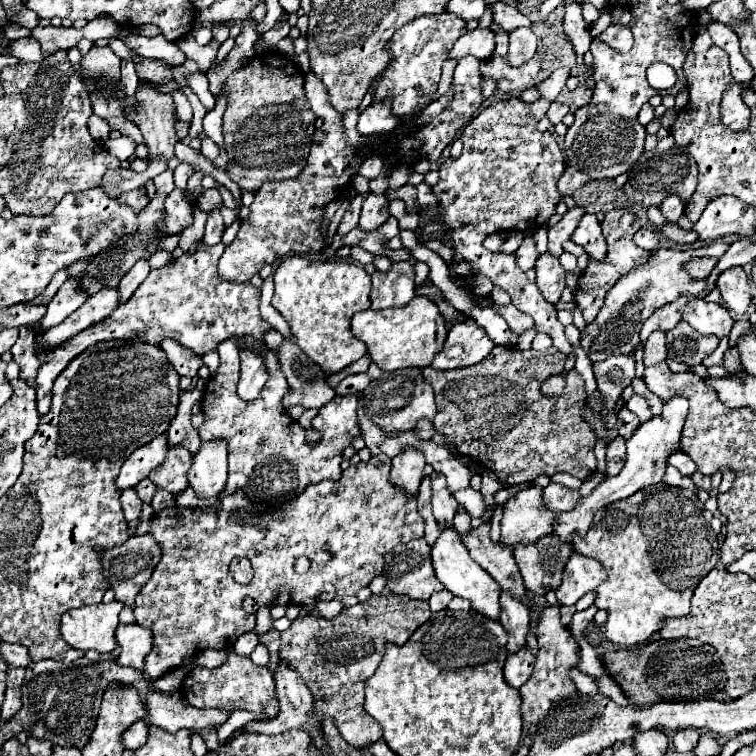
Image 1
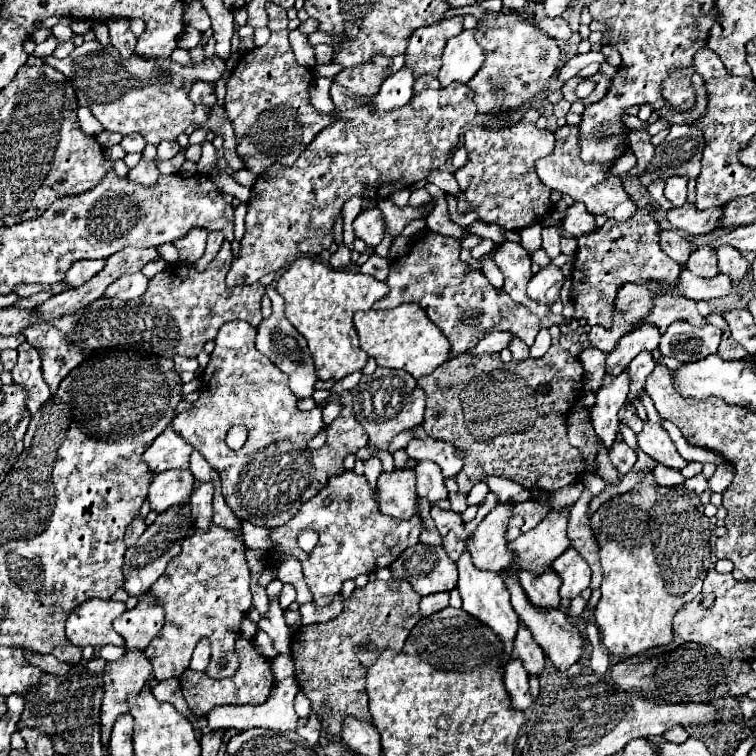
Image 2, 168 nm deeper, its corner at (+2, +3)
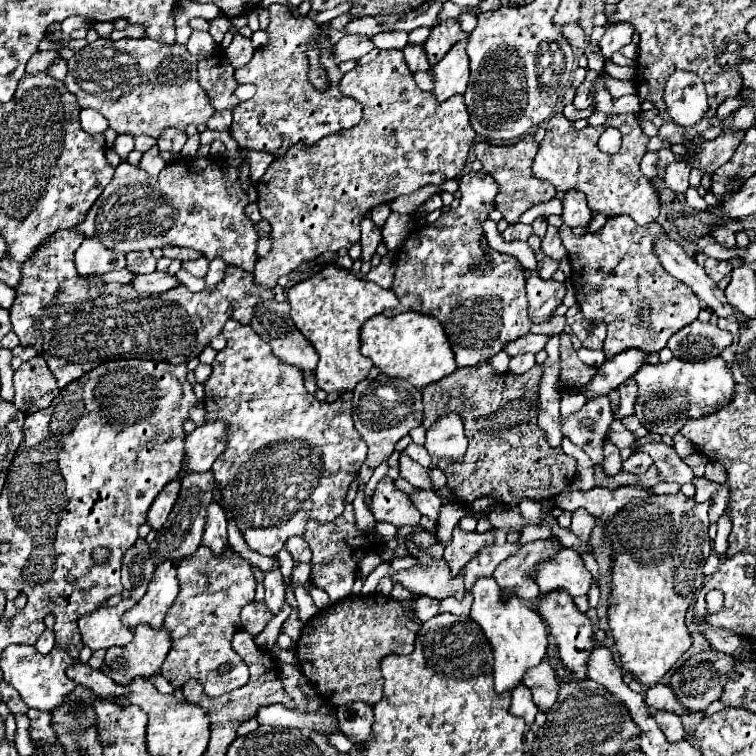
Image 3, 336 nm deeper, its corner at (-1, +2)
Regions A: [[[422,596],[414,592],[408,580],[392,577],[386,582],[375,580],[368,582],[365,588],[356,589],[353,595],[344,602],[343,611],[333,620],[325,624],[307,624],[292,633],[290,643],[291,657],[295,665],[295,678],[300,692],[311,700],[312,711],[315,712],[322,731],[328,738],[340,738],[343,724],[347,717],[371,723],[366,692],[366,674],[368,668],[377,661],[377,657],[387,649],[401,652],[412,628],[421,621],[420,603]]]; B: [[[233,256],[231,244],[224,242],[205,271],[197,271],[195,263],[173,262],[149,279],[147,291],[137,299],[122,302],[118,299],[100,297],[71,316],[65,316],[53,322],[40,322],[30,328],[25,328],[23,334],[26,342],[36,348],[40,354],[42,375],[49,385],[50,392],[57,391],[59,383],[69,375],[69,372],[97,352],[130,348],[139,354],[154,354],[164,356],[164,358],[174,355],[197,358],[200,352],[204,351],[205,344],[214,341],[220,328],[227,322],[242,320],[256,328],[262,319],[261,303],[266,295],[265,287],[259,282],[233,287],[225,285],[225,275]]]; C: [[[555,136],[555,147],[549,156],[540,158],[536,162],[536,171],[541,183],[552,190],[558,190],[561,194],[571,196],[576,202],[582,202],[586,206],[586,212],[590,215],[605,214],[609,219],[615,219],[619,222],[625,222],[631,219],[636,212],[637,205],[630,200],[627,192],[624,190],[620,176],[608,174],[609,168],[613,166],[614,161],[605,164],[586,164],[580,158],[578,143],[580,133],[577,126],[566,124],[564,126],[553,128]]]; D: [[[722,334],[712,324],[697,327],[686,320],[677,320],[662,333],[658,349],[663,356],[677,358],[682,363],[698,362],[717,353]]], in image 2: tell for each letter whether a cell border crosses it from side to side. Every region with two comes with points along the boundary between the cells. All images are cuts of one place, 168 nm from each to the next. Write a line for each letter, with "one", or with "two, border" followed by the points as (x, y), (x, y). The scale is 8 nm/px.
A: one
B: one
C: one
D: one

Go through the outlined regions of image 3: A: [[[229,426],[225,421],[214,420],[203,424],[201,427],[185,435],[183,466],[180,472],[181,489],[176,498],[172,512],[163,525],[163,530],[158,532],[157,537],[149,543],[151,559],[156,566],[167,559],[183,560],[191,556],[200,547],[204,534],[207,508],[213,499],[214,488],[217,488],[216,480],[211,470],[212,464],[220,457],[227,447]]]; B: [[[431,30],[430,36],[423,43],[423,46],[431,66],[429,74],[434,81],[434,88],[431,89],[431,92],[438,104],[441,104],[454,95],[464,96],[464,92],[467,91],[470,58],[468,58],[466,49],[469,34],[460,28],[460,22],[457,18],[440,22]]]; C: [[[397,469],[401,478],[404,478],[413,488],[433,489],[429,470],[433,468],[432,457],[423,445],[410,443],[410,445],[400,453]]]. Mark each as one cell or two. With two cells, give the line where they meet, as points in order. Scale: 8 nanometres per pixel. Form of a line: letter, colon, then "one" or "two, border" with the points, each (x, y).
A: two, border (210, 470), (189, 471), (180, 479)
B: two, border (466, 40), (458, 40), (438, 62), (431, 66)
C: two, border (402, 452), (415, 460), (428, 470)

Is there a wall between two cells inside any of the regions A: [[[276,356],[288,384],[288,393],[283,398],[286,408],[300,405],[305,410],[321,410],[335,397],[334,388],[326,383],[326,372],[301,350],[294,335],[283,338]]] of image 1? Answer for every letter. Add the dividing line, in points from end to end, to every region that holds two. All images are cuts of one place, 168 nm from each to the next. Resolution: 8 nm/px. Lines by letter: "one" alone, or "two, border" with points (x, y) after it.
A: one

